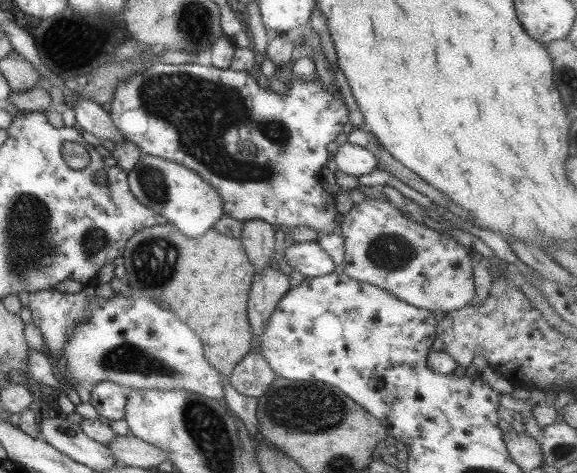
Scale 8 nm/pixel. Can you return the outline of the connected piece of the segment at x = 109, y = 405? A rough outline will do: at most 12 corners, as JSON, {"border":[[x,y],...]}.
{"border":[[95,383],[89,403],[98,416],[117,421],[124,417],[120,386]]}

